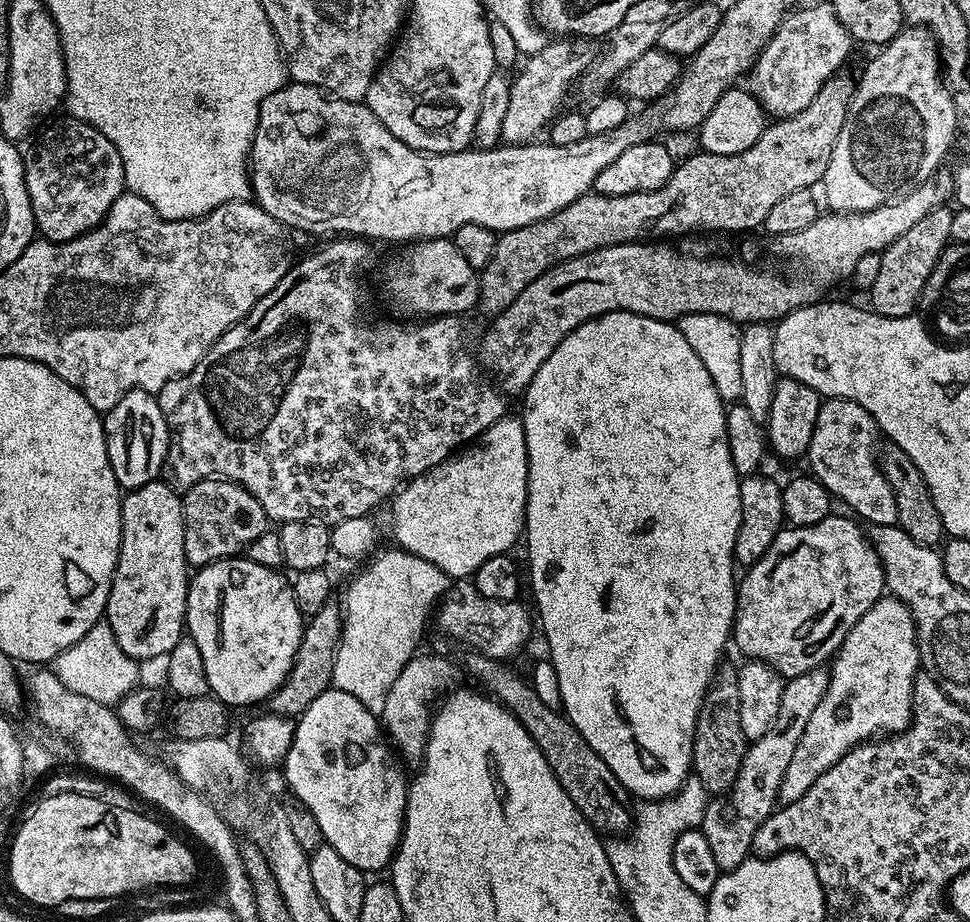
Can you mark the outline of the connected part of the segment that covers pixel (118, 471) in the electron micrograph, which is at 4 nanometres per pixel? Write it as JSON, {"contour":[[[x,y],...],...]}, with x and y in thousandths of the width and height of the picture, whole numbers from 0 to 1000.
{"contour":[[[139,421],[130,426],[106,452],[109,492],[118,510],[118,518],[125,530],[135,531],[151,527],[168,513],[173,491],[173,459],[165,444],[164,433],[158,426]]]}

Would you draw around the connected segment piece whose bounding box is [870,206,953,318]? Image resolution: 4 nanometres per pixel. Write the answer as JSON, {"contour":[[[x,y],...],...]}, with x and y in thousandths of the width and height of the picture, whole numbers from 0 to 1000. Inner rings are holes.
{"contour":[[[977,223],[959,228],[959,232],[955,232],[955,236],[948,238],[943,245],[938,245],[938,249],[934,249],[934,254],[930,254],[930,258],[926,258],[918,268],[906,274],[905,302],[902,303],[901,310],[897,313],[898,337],[918,345],[939,343],[945,337],[951,310],[959,300],[973,269],[981,260],[979,254],[981,231],[982,227]]]}

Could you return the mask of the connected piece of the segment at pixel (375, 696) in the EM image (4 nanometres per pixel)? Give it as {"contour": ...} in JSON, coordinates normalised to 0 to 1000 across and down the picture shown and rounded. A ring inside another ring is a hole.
{"contour":[[[404,592],[376,620],[369,621],[360,631],[353,650],[355,682],[351,684],[341,745],[365,753],[377,770],[395,773],[406,735],[430,710],[429,702],[437,690],[437,671],[445,654],[447,659],[451,652],[461,646],[467,632],[467,626],[456,619],[453,612],[439,610],[437,603],[428,603],[411,592]]]}

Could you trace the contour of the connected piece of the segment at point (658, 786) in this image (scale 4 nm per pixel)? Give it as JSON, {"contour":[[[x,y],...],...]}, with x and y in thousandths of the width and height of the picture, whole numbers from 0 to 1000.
{"contour":[[[627,338],[624,343],[618,343],[611,347],[605,347],[600,354],[596,354],[555,397],[555,406],[544,415],[544,420],[538,426],[540,434],[540,451],[538,450],[538,463],[542,471],[542,492],[544,493],[544,543],[542,544],[542,557],[538,561],[538,577],[544,581],[544,620],[548,624],[548,646],[553,650],[552,667],[555,669],[555,681],[561,684],[561,694],[565,697],[564,715],[568,716],[571,728],[575,730],[575,744],[579,747],[579,769],[586,782],[604,800],[608,813],[629,831],[633,844],[641,848],[641,852],[653,864],[661,863],[661,869],[686,868],[693,863],[710,845],[713,837],[713,815],[715,813],[715,796],[718,795],[718,780],[722,773],[722,767],[726,760],[726,754],[730,752],[730,745],[734,742],[734,734],[738,732],[738,726],[744,719],[742,710],[746,702],[753,698],[755,690],[755,678],[759,671],[759,640],[761,637],[760,626],[755,626],[757,617],[757,588],[761,584],[761,575],[765,566],[765,540],[763,539],[764,517],[757,510],[757,501],[753,497],[753,484],[748,479],[748,435],[740,427],[740,419],[736,410],[732,410],[732,401],[724,397],[724,388],[715,384],[711,371],[703,362],[703,358],[696,350],[688,347],[675,347],[666,345],[662,341],[653,338]]]}

